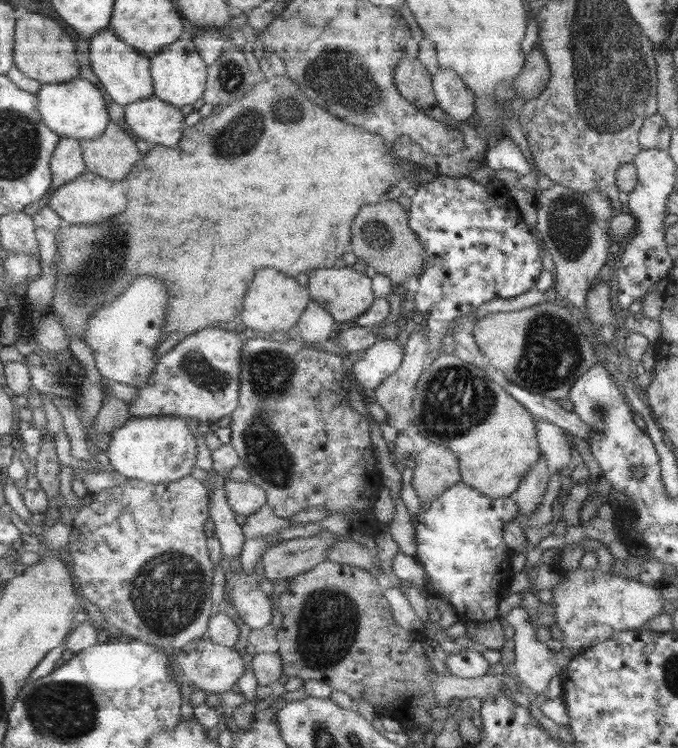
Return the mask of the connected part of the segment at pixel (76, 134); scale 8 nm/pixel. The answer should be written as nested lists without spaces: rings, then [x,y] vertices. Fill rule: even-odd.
[[[76,78],[65,83],[44,84],[39,93],[40,112],[45,122],[58,134],[77,139],[97,139],[107,132],[112,116],[104,92],[86,78]]]

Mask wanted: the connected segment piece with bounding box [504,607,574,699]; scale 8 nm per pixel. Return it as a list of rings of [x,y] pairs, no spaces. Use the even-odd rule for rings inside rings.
[[[514,607],[504,618],[510,626],[514,627],[514,652],[515,652],[515,670],[516,676],[520,680],[525,688],[531,690],[531,694],[538,699],[546,699],[546,690],[548,690],[549,682],[556,675],[562,675],[561,672],[568,668],[570,659],[574,656],[572,654],[566,654],[564,650],[553,649],[544,642],[538,640],[536,636],[537,625],[532,624],[532,621],[528,617],[528,612],[521,607]]]

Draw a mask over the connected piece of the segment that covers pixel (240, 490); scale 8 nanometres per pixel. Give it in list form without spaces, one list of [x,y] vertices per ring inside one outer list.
[[[229,478],[225,482],[225,488],[228,490],[228,501],[231,508],[237,514],[244,514],[250,517],[259,512],[269,503],[269,496],[260,486],[254,485],[252,481],[244,483]]]

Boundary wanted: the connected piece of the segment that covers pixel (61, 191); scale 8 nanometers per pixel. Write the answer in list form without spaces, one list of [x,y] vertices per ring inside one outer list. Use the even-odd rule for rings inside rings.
[[[88,170],[75,181],[61,186],[52,195],[49,205],[72,225],[90,225],[102,223],[116,214],[122,214],[128,206],[128,196],[121,181],[113,181]]]

